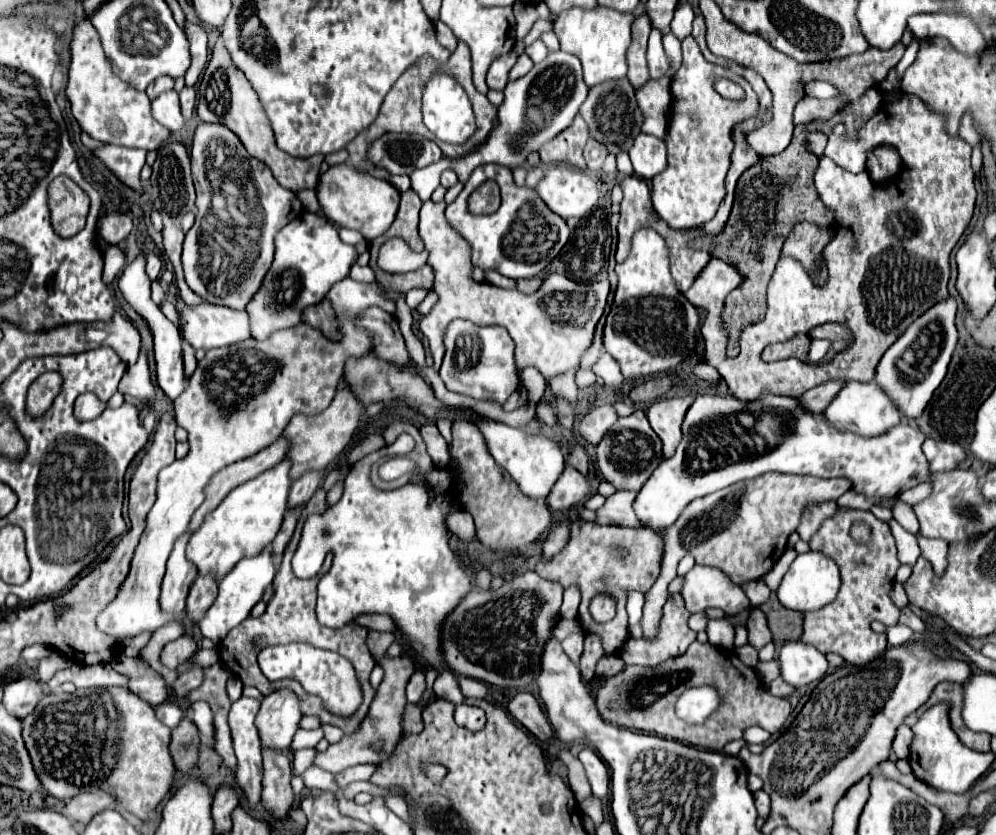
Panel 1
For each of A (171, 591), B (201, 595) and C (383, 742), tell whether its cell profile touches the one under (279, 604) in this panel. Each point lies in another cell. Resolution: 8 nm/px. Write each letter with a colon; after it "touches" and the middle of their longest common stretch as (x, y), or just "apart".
A: apart
B: apart
C: touches (365, 715)

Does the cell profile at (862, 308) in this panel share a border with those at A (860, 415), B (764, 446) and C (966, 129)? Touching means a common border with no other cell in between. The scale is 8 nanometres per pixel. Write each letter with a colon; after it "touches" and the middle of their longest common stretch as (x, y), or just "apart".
A: touches (860, 381)
B: touches (760, 393)
C: touches (965, 141)

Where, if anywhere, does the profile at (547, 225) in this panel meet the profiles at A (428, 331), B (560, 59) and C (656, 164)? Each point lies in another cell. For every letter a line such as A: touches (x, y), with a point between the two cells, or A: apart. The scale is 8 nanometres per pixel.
A: touches (460, 233)
B: touches (487, 164)
C: apart

